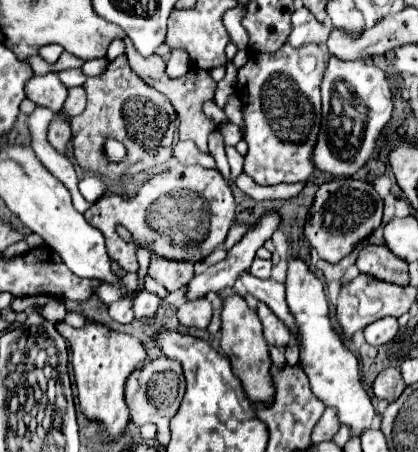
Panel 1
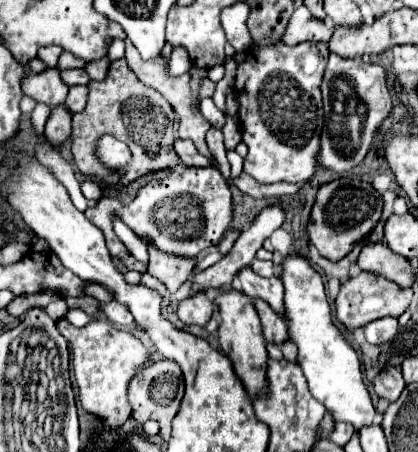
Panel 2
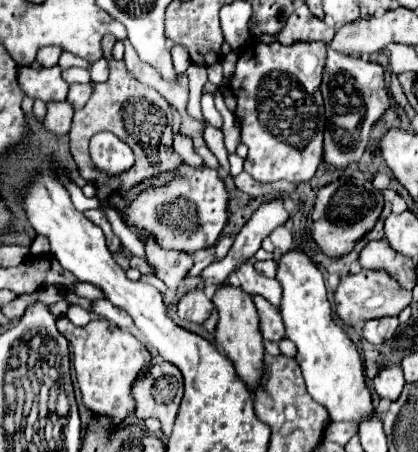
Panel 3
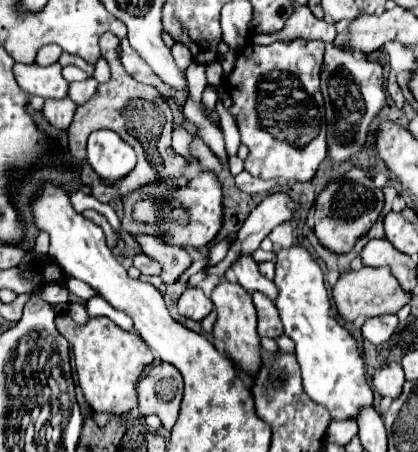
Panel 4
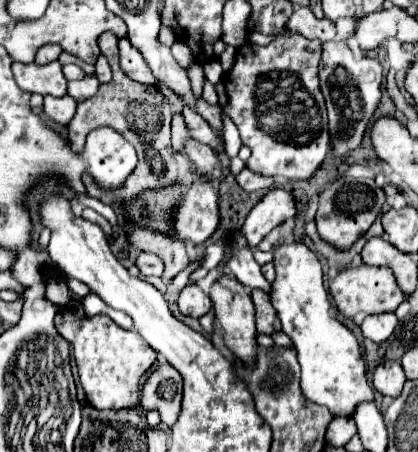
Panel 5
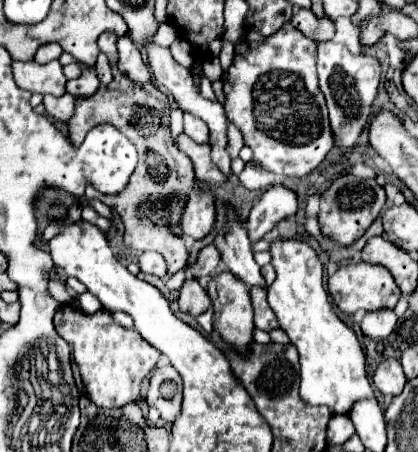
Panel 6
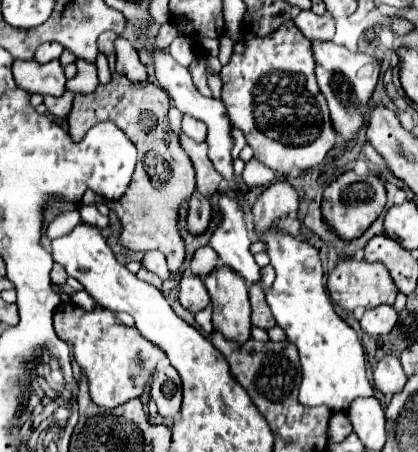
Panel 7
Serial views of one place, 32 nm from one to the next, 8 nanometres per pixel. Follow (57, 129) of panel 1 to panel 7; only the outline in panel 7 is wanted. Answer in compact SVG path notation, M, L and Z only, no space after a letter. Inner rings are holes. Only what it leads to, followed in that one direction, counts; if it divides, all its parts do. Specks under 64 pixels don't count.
M64 92L62 96L44 96L44 104L46 104L46 110L50 114L54 114L56 118L68 118L70 110L72 110L72 100L74 100L74 94L72 92Z

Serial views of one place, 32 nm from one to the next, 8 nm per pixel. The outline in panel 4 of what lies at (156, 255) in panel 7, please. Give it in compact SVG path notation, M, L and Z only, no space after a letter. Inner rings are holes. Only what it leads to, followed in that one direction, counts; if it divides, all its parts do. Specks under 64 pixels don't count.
M144 253L134 257L133 266L138 268L142 275L146 276L159 276L161 272L160 264Z

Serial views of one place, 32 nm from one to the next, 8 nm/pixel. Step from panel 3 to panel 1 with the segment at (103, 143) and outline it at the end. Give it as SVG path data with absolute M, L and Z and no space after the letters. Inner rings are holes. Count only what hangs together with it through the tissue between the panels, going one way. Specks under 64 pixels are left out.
M106 140L106 156L108 156L110 160L114 160L114 162L124 160L124 156L126 156L124 144L120 144L120 142L116 142L116 140Z

